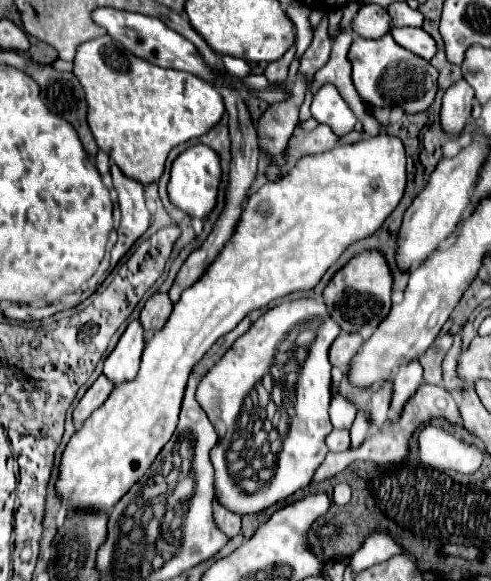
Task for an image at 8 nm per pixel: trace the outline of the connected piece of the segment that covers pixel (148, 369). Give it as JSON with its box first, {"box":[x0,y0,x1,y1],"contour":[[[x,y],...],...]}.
{"box":[57,135,405,511],"contour":[[[379,135],[379,137],[369,137],[365,141],[359,141],[359,143],[353,143],[353,145],[339,145],[331,151],[325,151],[325,153],[319,153],[319,155],[305,155],[303,161],[297,161],[291,169],[287,169],[287,173],[283,175],[283,179],[279,183],[265,183],[261,185],[247,201],[245,209],[243,209],[243,215],[237,223],[237,229],[233,233],[233,237],[225,243],[225,247],[221,249],[221,253],[215,257],[215,261],[207,267],[207,271],[203,273],[203,277],[189,289],[183,291],[181,299],[173,305],[173,313],[169,317],[169,321],[163,325],[161,331],[157,331],[145,345],[145,351],[143,351],[143,357],[141,357],[141,369],[137,373],[137,377],[133,381],[125,381],[121,385],[115,385],[115,389],[111,391],[109,399],[83,423],[81,431],[77,431],[71,441],[67,443],[65,451],[63,451],[63,459],[61,459],[61,473],[59,473],[59,479],[57,479],[57,491],[63,499],[71,499],[71,509],[93,509],[93,511],[109,511],[127,491],[129,487],[139,479],[143,477],[143,473],[149,469],[149,465],[155,461],[155,457],[159,455],[159,451],[163,449],[163,445],[171,439],[173,431],[175,431],[175,425],[177,425],[177,415],[179,415],[179,407],[181,407],[181,399],[183,399],[183,391],[185,391],[185,385],[187,385],[187,375],[191,373],[193,365],[215,345],[215,341],[219,337],[223,337],[225,333],[229,333],[229,329],[233,329],[243,317],[247,317],[251,311],[255,309],[261,309],[261,307],[267,307],[273,299],[279,299],[279,297],[285,297],[293,291],[305,291],[305,289],[313,289],[323,273],[341,257],[341,253],[355,241],[375,233],[381,223],[391,215],[391,211],[399,205],[401,197],[403,197],[403,191],[405,191],[405,149],[403,149],[403,143],[401,139],[397,137],[389,137],[389,135]]]}

